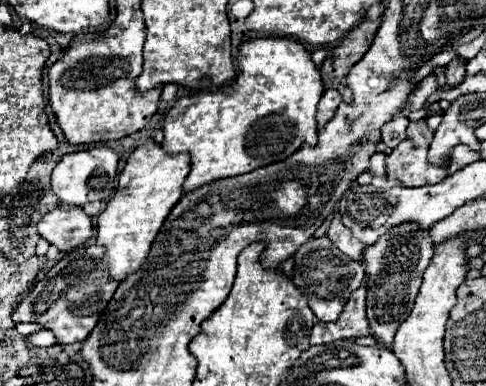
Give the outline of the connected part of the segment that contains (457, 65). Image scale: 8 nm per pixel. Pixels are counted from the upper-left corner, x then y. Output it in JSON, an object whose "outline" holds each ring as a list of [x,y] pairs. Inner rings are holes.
{"outline":[[[455,56],[447,64],[447,84],[449,86],[457,86],[457,84],[463,82],[463,78],[465,78],[465,62],[459,56]]]}

